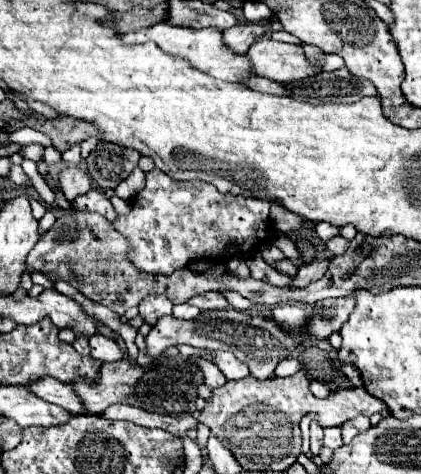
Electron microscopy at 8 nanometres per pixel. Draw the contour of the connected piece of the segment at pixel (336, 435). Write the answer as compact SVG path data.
M327 427L325 429L325 437L323 437L323 447L337 449L341 445L343 445L343 441L341 441L341 429L339 427Z

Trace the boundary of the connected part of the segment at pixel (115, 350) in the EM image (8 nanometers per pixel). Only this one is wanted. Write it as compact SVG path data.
M93 335L89 339L89 345L91 345L91 357L97 361L119 361L123 357L119 345L105 335Z

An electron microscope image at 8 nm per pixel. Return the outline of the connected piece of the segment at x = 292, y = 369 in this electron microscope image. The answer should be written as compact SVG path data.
M289 357L289 359L283 359L283 361L277 365L277 369L275 369L275 375L279 375L279 377L287 377L287 375L293 375L293 373L297 373L299 369L301 369L299 361L297 361L297 359L293 359L293 357Z

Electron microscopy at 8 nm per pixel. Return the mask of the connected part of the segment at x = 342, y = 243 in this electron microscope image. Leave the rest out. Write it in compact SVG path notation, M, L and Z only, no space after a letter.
M331 237L329 241L325 241L325 247L333 253L333 255L341 255L341 253L345 253L345 249L347 249L347 239L343 239L343 237Z

